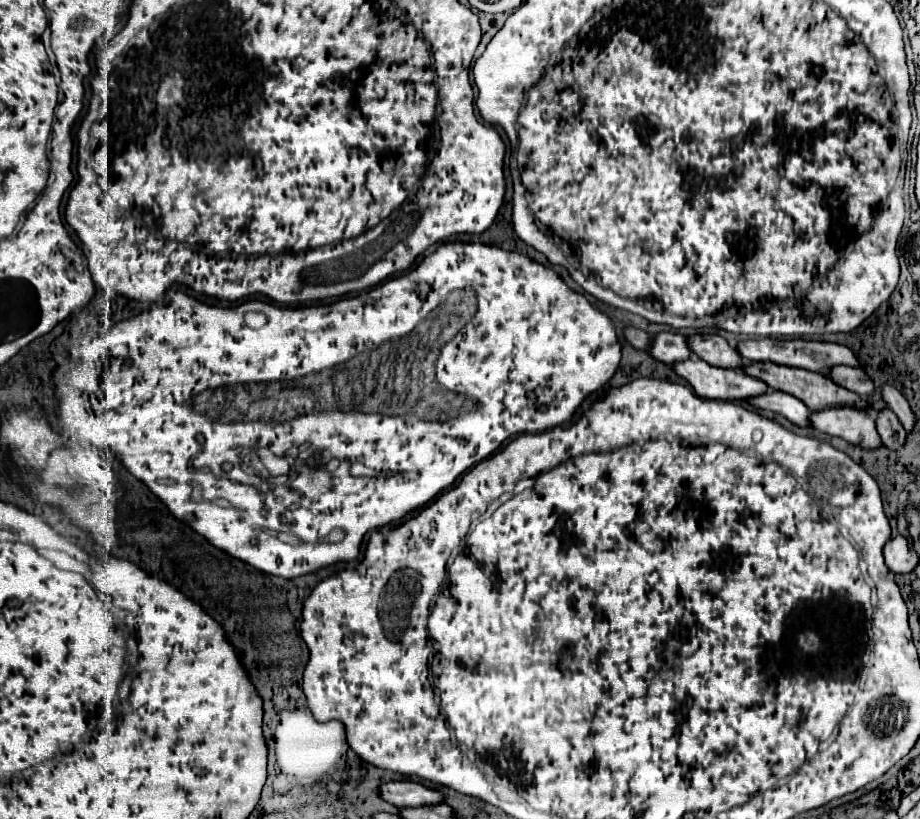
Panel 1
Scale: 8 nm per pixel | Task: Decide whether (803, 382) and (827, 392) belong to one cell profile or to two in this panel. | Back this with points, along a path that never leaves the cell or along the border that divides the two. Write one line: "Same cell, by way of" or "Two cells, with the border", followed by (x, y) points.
Same cell, by way of (814, 389)

